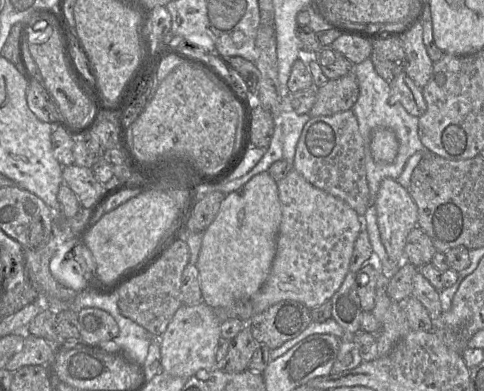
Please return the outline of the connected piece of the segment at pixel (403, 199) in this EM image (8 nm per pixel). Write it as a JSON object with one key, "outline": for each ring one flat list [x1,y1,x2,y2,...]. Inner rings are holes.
{"outline":[[387,177,380,183,376,195,376,209,381,241,385,246,388,258,396,263,402,263,406,238,410,231,417,226,418,207,408,189,399,184,396,179]]}

